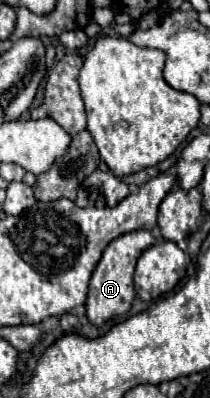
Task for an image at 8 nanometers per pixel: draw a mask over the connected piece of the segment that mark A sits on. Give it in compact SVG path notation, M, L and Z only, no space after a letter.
M138 229L138 231L130 231L124 233L120 237L116 237L114 241L110 241L90 277L88 283L88 299L86 299L86 317L90 325L104 325L106 321L120 317L124 313L130 311L130 305L136 297L134 293L134 283L132 283L132 275L134 275L134 267L138 257L142 255L142 251L146 251L148 247L156 245L160 239L152 235L152 231L146 229Z

